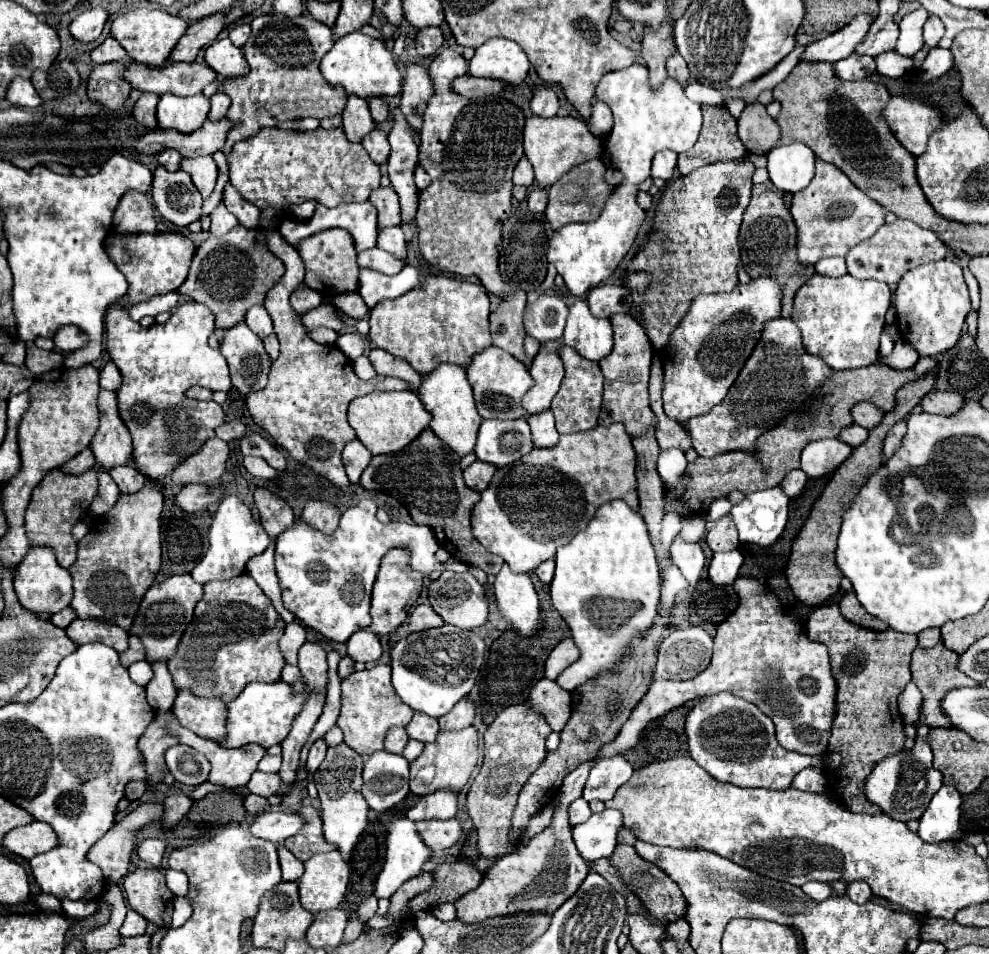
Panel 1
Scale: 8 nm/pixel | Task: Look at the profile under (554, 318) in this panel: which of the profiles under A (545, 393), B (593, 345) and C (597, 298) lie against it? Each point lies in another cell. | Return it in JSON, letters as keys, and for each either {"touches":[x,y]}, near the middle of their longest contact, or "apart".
{"A":{"touches":[550,340]},"B":{"touches":[566,322]},"C":"apart"}

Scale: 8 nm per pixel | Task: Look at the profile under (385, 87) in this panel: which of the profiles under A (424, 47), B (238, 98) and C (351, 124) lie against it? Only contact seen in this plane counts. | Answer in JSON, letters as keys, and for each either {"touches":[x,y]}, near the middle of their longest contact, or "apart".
{"A":"apart","B":{"touches":[323,75]},"C":{"touches":[358,96]}}

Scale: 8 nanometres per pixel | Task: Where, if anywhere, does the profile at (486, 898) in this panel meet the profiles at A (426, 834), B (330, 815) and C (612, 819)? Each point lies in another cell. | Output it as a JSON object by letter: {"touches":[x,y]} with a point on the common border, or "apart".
{"A":"apart","B":"apart","C":{"touches":[577,847]}}

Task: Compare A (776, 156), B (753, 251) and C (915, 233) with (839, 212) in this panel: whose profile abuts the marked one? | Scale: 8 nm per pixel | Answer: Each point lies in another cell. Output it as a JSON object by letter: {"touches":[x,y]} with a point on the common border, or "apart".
{"A":{"touches":[810,180]},"B":{"touches":[796,241]},"C":{"touches":[865,239]}}

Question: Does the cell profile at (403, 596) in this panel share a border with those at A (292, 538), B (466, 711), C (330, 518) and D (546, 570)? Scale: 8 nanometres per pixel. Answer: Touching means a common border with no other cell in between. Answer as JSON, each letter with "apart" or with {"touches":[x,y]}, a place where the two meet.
{"A":{"touches":[378,570]},"B":"apart","C":"apart","D":"apart"}

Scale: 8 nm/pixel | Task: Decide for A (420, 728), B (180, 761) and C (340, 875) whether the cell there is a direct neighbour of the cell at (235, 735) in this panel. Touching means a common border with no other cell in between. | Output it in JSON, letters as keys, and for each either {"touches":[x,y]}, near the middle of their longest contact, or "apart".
{"A":"apart","B":"apart","C":"apart"}

